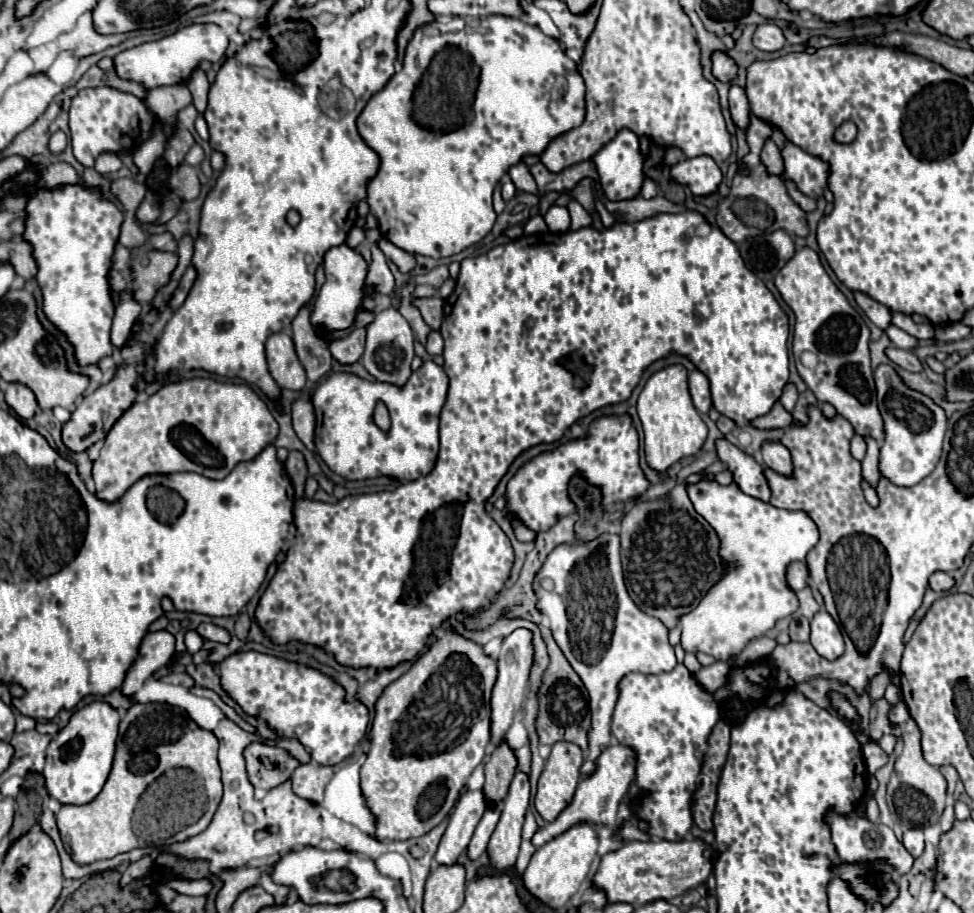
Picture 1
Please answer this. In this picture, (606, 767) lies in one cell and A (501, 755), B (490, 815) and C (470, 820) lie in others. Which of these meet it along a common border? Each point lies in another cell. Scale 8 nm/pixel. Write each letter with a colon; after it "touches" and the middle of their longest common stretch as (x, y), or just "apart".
A: apart
B: apart
C: apart

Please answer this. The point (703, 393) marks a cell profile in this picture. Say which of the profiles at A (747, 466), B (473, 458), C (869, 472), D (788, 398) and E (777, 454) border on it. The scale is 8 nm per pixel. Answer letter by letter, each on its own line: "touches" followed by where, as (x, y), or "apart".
A: apart
B: touches (708, 384)
C: apart
D: apart
E: apart

